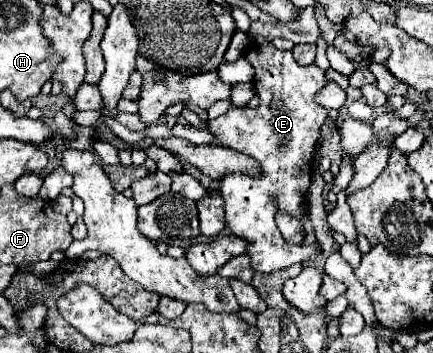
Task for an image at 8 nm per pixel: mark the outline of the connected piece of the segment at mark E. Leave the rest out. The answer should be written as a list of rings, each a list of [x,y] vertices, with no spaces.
[[[272,43],[264,45],[256,45],[249,48],[245,53],[246,59],[252,61],[256,75],[254,75],[254,87],[256,87],[256,95],[260,97],[260,107],[256,109],[230,109],[226,115],[212,119],[208,123],[208,129],[214,133],[214,141],[216,145],[224,145],[224,147],[232,147],[236,151],[248,153],[250,157],[254,157],[262,167],[264,173],[260,177],[248,177],[248,175],[228,175],[224,179],[220,179],[220,195],[224,199],[224,213],[226,213],[226,227],[240,239],[248,241],[248,249],[246,255],[252,261],[252,269],[254,271],[264,271],[264,273],[272,273],[278,269],[286,269],[292,263],[304,263],[312,253],[314,253],[314,245],[292,245],[288,243],[276,221],[274,215],[276,211],[286,211],[294,217],[302,217],[304,211],[304,199],[306,199],[306,191],[312,183],[312,159],[316,153],[316,145],[318,145],[318,137],[320,137],[320,127],[326,119],[326,109],[320,107],[314,101],[314,95],[328,83],[326,71],[322,71],[320,67],[312,65],[298,65],[292,56],[291,51],[283,51],[274,48]]]

